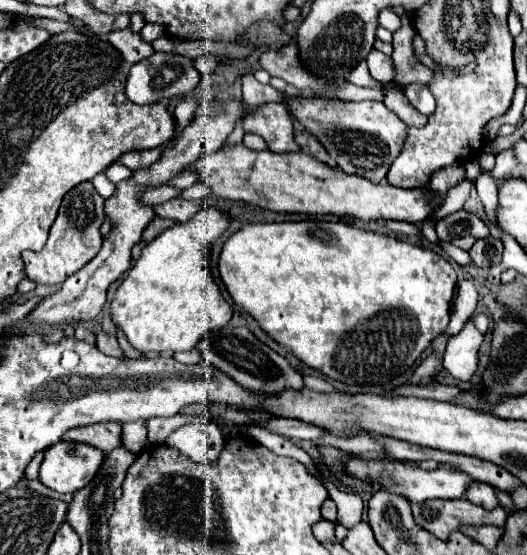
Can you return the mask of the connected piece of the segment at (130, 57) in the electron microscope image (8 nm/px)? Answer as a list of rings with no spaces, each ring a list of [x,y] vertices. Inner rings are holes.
[[[128,28],[126,30],[118,30],[118,32],[110,32],[108,34],[108,42],[122,54],[122,58],[128,64],[136,64],[136,62],[140,62],[144,58],[150,58],[154,54],[152,44],[144,42],[140,38],[140,34],[130,32]]]

